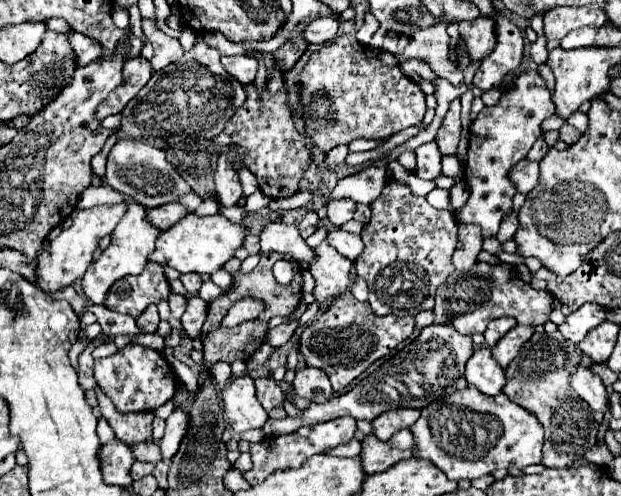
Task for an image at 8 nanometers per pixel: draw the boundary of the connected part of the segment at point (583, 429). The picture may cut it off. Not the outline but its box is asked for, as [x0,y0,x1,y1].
[504,332,598,468]

